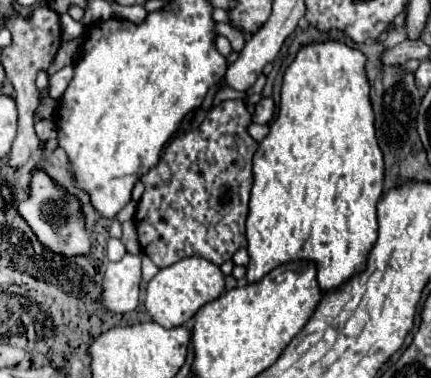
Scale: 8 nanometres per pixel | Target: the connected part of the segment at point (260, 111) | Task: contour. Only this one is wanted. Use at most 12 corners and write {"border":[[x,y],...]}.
{"border":[[271,97],[255,105],[255,123],[269,123],[275,115]]}

